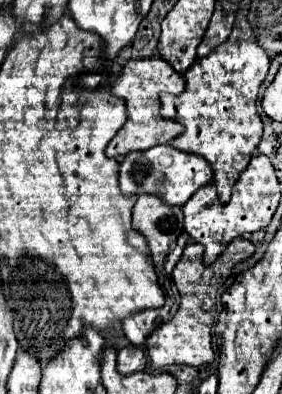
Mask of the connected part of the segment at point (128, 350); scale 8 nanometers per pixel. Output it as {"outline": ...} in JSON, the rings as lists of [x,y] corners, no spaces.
{"outline":[[[127,345],[117,353],[117,371],[121,375],[131,375],[137,371],[143,371],[147,365],[145,351],[137,349],[135,345]]]}

